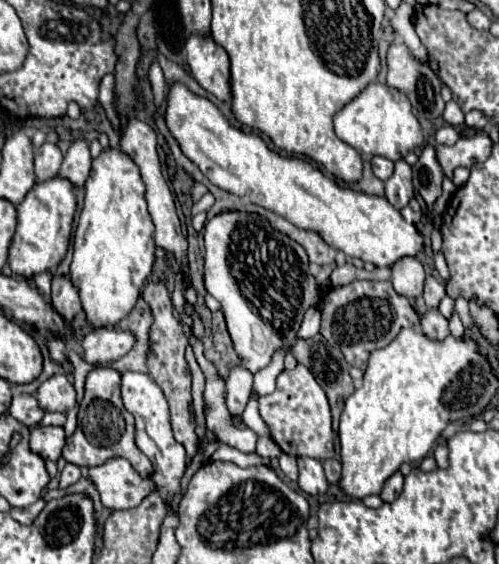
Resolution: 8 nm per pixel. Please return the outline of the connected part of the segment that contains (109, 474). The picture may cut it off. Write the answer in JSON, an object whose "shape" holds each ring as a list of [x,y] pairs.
{"shape":[[[121,457],[111,459],[101,467],[91,467],[89,479],[99,489],[101,503],[115,511],[133,509],[155,491],[155,483],[149,477],[141,477],[129,461]]]}

